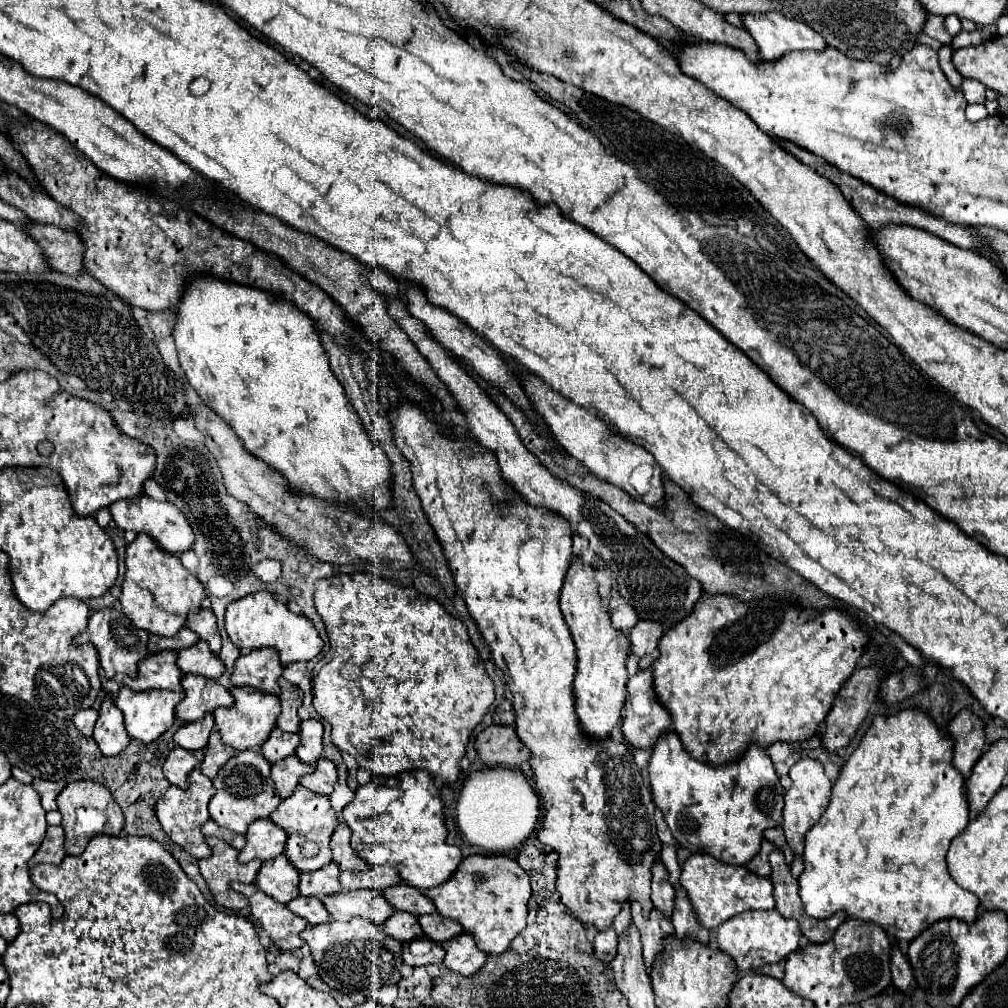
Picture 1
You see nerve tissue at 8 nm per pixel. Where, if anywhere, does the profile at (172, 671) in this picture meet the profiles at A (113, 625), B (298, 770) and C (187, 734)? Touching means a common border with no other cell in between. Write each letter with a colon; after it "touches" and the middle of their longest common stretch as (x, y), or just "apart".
A: touches (137, 665)
B: apart
C: apart

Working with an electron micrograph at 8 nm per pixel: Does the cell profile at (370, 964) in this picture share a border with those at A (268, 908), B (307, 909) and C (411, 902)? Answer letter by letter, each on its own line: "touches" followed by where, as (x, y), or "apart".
A: touches (301, 936)
B: touches (319, 923)
C: apart

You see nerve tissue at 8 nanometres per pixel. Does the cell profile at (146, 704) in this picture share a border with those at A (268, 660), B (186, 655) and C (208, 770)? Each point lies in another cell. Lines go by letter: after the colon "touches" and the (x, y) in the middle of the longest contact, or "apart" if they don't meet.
A: apart
B: apart
C: apart

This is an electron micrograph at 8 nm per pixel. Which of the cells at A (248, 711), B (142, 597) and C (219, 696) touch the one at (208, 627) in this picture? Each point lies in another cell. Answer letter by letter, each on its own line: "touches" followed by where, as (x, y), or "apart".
A: apart
B: touches (190, 613)
C: apart

